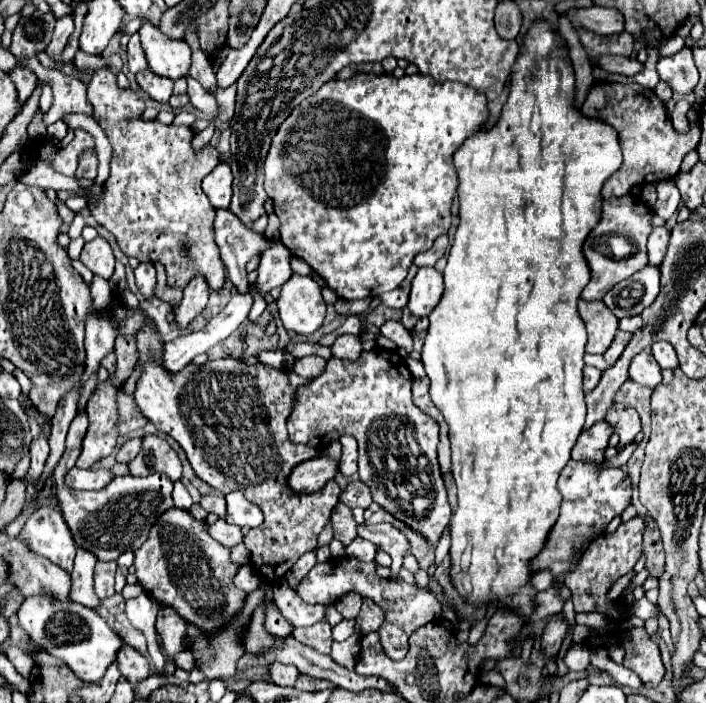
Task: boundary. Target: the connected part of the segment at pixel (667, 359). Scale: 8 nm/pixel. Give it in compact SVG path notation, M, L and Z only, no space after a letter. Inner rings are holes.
M656 342L652 346L652 354L656 358L656 362L660 364L660 368L668 368L674 370L678 366L678 358L676 358L676 350L668 344L668 342Z

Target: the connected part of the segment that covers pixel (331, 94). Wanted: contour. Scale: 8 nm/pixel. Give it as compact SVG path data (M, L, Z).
M356 74L356 76L348 78L348 80L332 80L332 82L324 84L316 94L312 94L312 96L310 96L308 100L304 100L298 108L294 108L292 114L288 116L288 120L286 120L284 124L280 124L280 128L278 128L274 140L272 140L272 148L270 148L270 152L268 152L266 164L264 164L264 176L266 176L266 180L264 180L264 190L266 190L268 196L274 200L274 212L276 212L276 216L280 218L280 224L282 224L282 226L280 226L280 240L282 240L282 244L284 244L294 256L298 256L298 258L302 258L304 262L308 262L308 266L310 266L316 274L320 274L320 276L324 278L324 282L328 284L328 288L330 288L332 292L336 292L336 296L340 296L342 300L376 298L376 296L380 296L380 294L384 294L384 292L388 292L388 290L398 288L400 282L406 278L408 268L412 266L414 256L420 254L420 252L424 252L424 250L428 250L428 248L432 248L432 242L434 242L440 234L446 234L446 232L448 232L450 222L452 222L452 212L450 212L450 208L452 208L452 200L454 200L456 190L458 190L458 176L456 176L456 168L454 168L454 164L452 164L452 154L464 144L464 140L468 140L470 136L478 134L478 132L484 128L484 124L488 122L488 116L490 116L490 112L488 112L488 100L486 100L486 96L480 94L478 90L474 90L474 88L470 88L470 86L466 86L466 84L458 84L458 82L436 82L432 76L424 76L424 74L402 76L402 78L394 78L392 74L382 74L382 76L376 76L376 74Z

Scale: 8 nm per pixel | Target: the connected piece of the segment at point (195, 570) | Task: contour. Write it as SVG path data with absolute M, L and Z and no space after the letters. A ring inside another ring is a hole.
M170 508L150 528L148 540L134 552L138 582L146 594L164 606L174 606L182 618L196 628L214 632L242 608L244 590L234 586L238 566L230 560L230 550L216 544L204 532L204 520L196 520L188 510Z

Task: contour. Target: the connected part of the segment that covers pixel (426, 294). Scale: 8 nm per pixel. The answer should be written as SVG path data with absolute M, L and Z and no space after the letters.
M420 268L416 278L412 280L408 310L416 318L428 316L436 308L436 304L440 302L442 292L444 292L442 274L436 272L434 268Z

